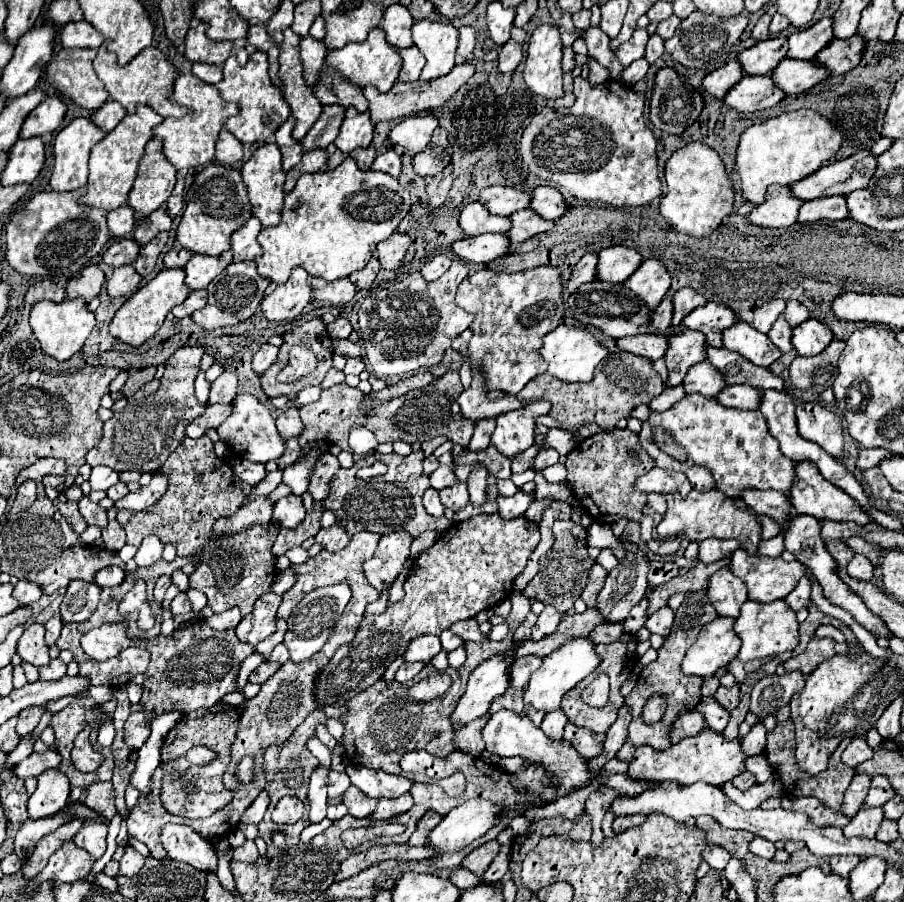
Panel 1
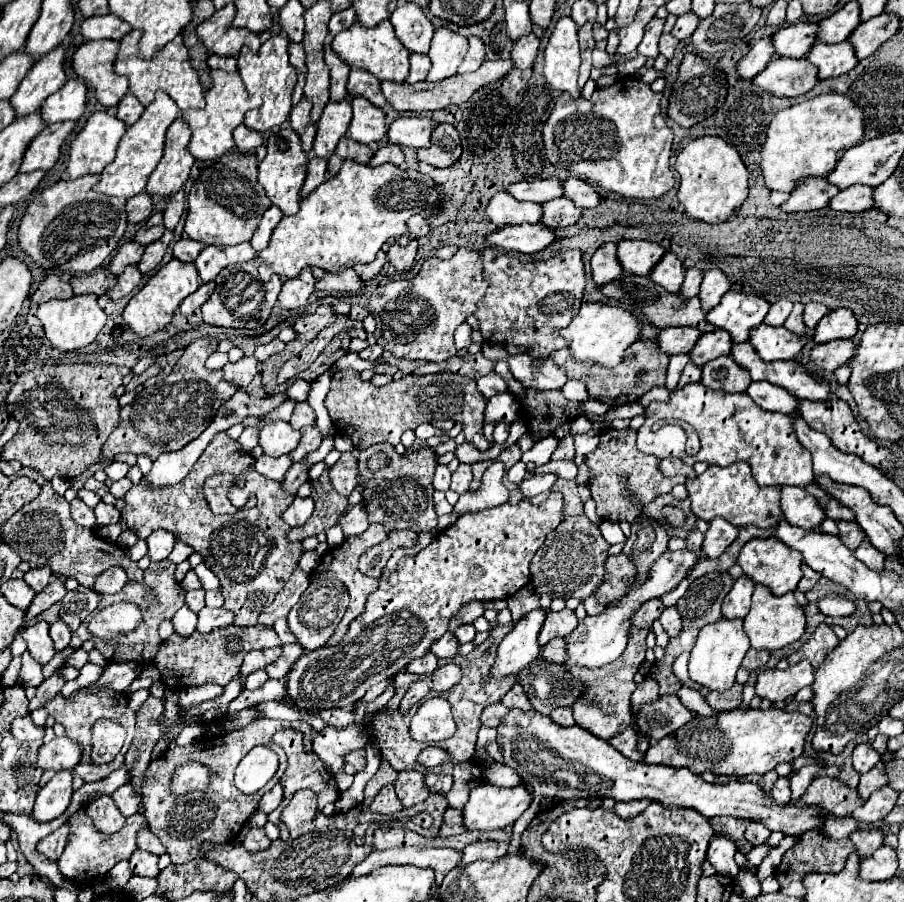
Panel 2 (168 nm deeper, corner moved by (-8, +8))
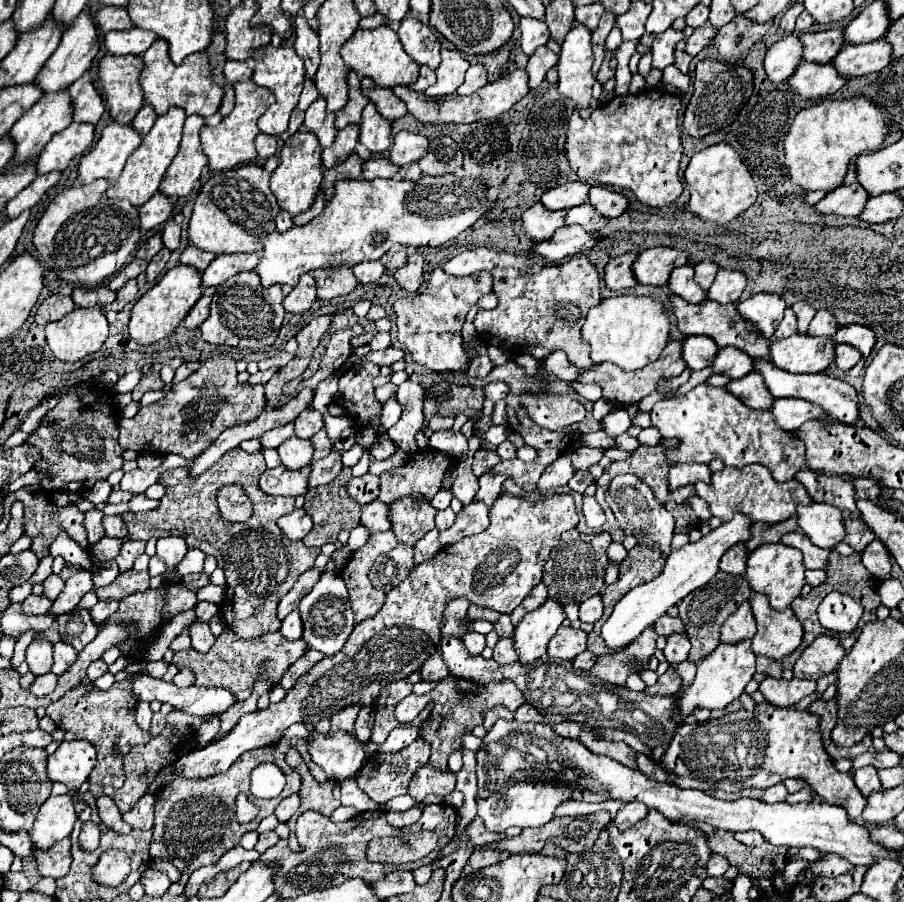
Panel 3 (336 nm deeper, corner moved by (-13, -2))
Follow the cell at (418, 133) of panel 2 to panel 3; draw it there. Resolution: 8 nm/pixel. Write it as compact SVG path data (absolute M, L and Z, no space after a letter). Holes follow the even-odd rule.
M398 132L394 136L394 144L390 150L390 160L398 166L412 164L428 154L428 138L414 132Z

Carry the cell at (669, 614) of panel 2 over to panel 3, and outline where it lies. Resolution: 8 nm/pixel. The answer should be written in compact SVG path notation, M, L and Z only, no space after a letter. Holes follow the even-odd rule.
M676 632L668 638L666 648L664 648L664 656L668 662L682 662L682 660L686 660L688 650L690 650L688 636L682 632Z

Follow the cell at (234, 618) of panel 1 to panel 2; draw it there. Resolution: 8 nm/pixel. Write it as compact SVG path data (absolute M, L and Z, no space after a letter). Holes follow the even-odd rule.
M203 608L199 614L197 614L199 622L197 622L197 632L199 634L209 634L213 632L215 628L221 628L221 626L229 626L233 622L233 612L225 610L225 608Z

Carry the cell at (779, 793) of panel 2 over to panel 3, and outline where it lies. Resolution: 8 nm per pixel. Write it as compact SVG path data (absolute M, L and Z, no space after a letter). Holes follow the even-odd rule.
M780 782L780 784L774 784L774 786L766 788L766 790L764 790L764 794L760 796L760 800L762 800L762 802L776 804L776 802L784 802L784 800L786 800L786 796L788 796L788 790L786 790L786 786Z

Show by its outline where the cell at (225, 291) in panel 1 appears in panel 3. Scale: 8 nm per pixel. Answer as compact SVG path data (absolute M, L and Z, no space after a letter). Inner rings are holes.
M242 272L226 280L216 290L204 288L202 298L192 306L192 310L184 318L184 326L198 328L202 324L200 326L202 338L210 344L230 344L236 348L264 348L264 346L270 346L280 332L280 326L286 314L282 300L284 296L278 284L270 288L262 288L256 272ZM208 306L210 306L210 316L208 316Z

